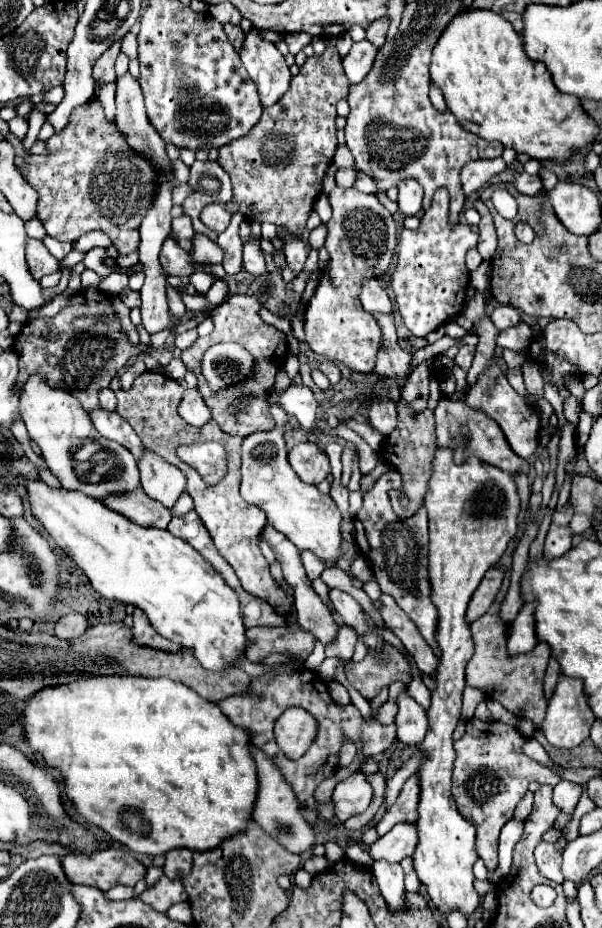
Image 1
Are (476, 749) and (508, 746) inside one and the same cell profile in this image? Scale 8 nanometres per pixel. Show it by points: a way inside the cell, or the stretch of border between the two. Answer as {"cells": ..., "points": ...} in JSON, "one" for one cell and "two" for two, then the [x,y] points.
{"cells":"one","points":[[485,748]]}

